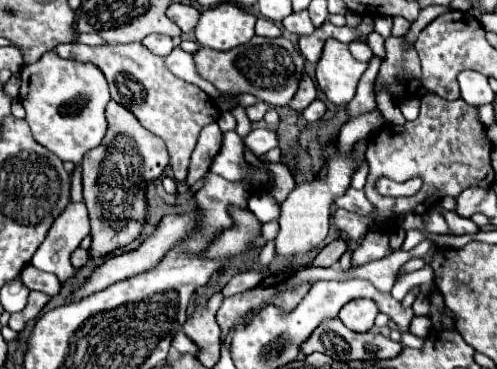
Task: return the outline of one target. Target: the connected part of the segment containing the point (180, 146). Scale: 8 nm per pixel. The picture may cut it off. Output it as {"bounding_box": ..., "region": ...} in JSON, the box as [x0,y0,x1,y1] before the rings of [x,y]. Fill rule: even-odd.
{"bounding_box":[56,42,220,182],"region":[[[138,42],[118,46],[98,46],[98,48],[86,44],[60,44],[56,46],[56,54],[66,60],[80,60],[100,68],[110,84],[112,100],[128,108],[146,130],[150,130],[152,134],[160,136],[166,142],[174,180],[176,182],[186,180],[190,154],[196,146],[200,130],[204,128],[204,124],[212,124],[220,116],[216,102],[208,98],[208,94],[204,94],[198,86],[192,86],[182,78],[174,76],[160,56],[148,52],[146,46]]]}

